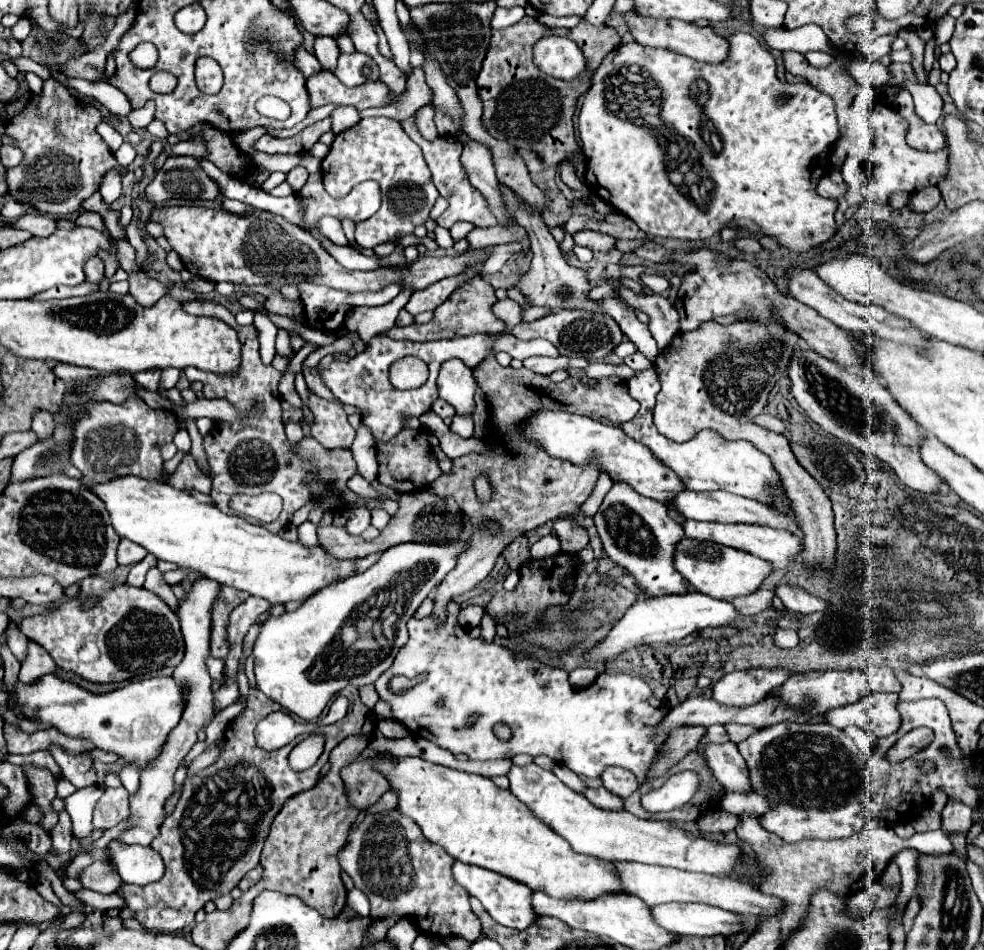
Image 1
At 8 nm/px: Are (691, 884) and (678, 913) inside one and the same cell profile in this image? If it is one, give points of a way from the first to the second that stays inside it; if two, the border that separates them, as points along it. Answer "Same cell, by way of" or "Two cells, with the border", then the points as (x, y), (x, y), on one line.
Two cells, with the border (652, 907), (656, 906), (657, 904), (664, 904), (669, 902), (699, 903), (724, 908), (729, 912), (734, 912), (736, 913), (736, 915), (739, 915)

